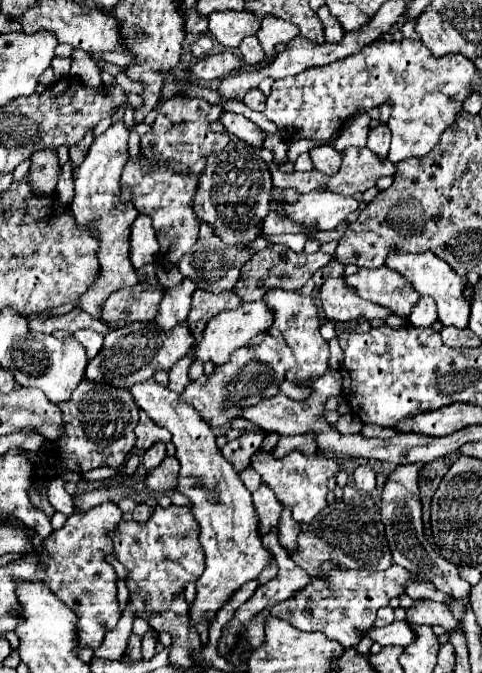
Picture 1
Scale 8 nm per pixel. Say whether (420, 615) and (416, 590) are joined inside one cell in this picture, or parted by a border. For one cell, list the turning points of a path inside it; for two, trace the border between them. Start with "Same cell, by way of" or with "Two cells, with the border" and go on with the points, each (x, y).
Two cells, with the border (420, 600), (427, 600), (429, 598), (430, 600), (439, 603), (448, 604)

